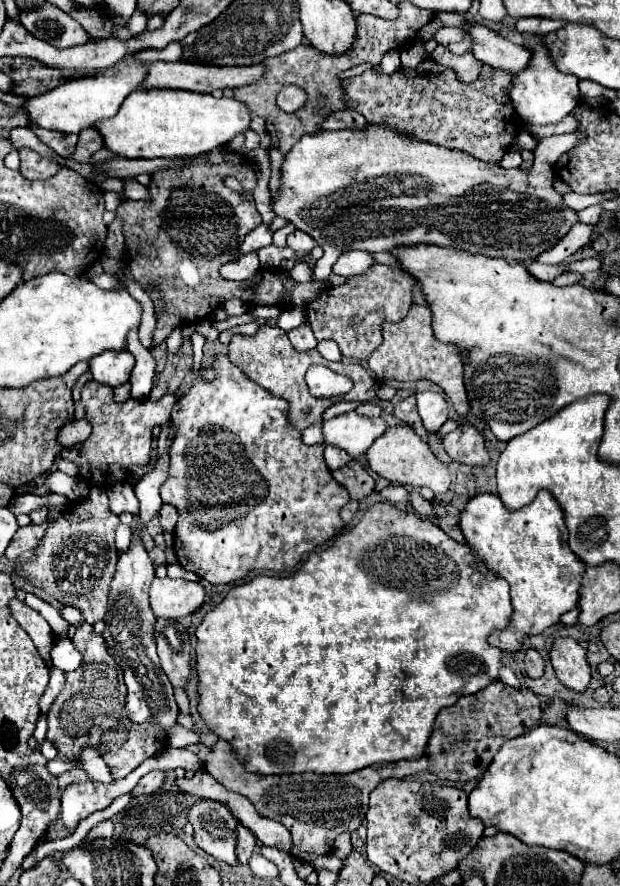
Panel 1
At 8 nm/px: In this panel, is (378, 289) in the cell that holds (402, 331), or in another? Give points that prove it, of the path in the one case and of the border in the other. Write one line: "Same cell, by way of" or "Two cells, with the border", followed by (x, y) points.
Two cells, with the border (367, 359), (382, 344), (381, 326), (384, 323), (400, 322), (407, 316), (407, 312), (409, 312), (413, 305)

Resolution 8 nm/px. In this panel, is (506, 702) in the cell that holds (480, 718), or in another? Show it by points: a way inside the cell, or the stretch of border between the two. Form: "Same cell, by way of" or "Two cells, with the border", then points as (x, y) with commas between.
Same cell, by way of (491, 708)

